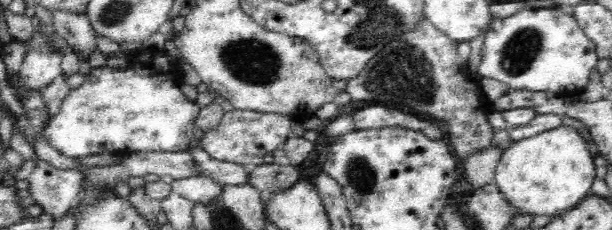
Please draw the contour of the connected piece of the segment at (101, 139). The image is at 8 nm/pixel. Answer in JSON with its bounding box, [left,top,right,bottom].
[42,47,247,186]

